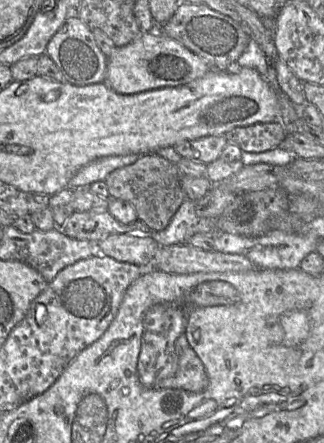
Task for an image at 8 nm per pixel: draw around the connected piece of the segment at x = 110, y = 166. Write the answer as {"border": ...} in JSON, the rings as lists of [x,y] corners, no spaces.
{"border":[[[129,154],[124,156],[106,156],[96,159],[83,166],[69,181],[69,187],[75,189],[80,186],[89,186],[97,181],[105,181],[114,170],[135,163],[140,156]]]}

